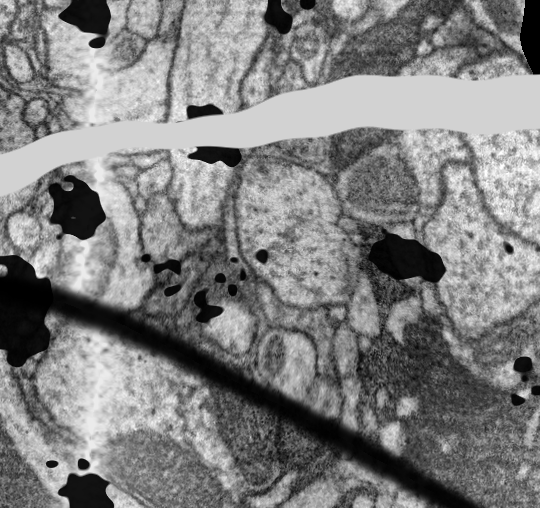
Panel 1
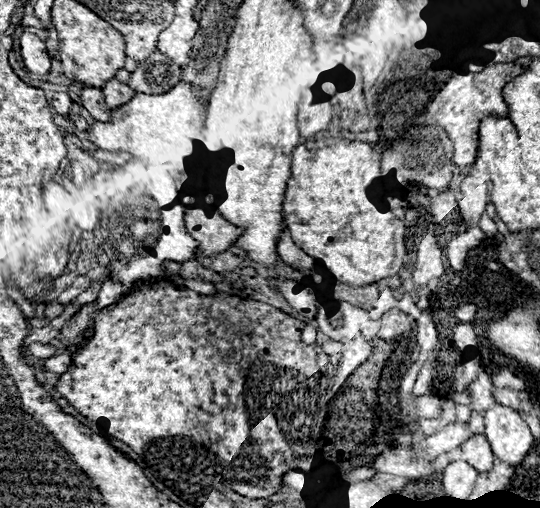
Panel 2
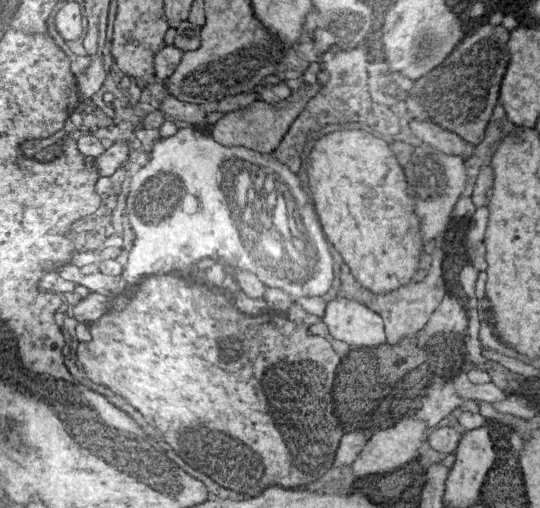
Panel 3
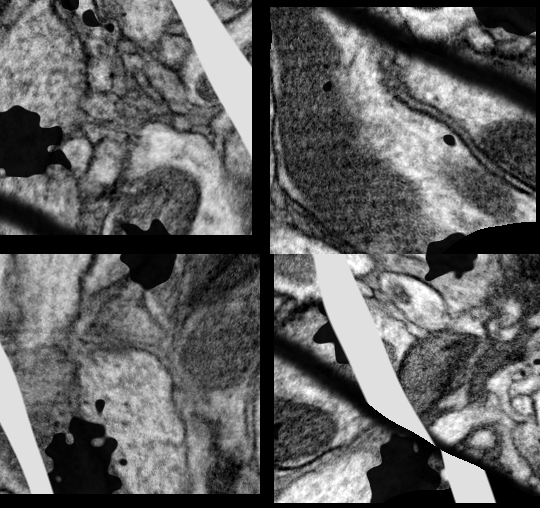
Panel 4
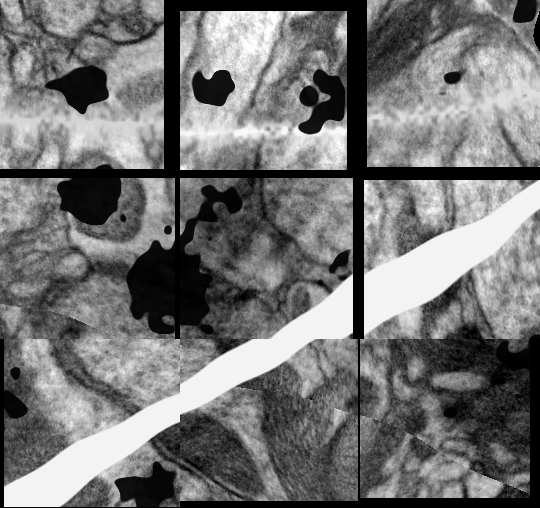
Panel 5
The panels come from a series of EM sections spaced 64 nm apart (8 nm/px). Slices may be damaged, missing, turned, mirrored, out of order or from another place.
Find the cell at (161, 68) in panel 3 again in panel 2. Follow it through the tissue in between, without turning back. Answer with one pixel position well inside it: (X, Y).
(118, 92)

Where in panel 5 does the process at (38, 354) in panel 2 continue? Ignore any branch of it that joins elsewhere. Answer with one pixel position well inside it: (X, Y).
(21, 290)

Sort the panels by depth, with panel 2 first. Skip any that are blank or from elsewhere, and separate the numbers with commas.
2, 1, 5, 4, 3

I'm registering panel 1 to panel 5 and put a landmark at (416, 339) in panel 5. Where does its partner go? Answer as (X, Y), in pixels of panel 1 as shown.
(388, 359)

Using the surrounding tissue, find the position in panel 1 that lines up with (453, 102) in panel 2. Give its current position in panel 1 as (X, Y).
(406, 142)

